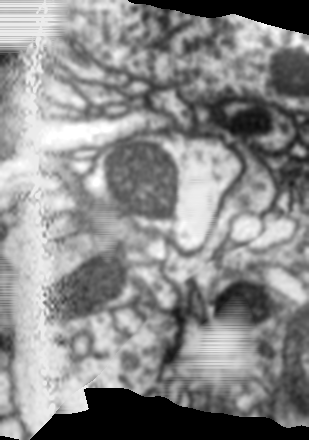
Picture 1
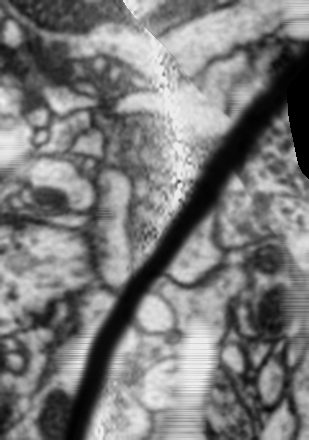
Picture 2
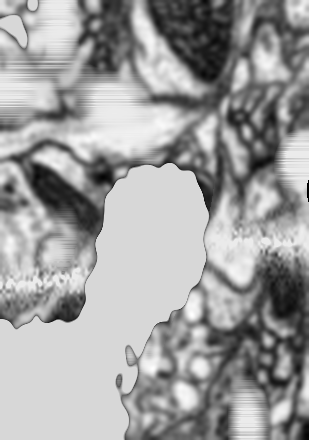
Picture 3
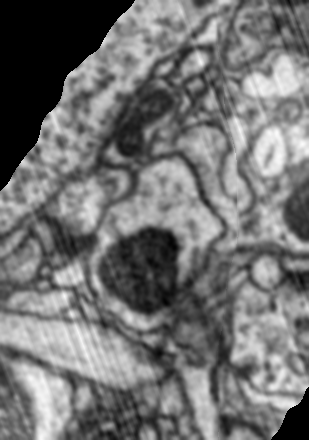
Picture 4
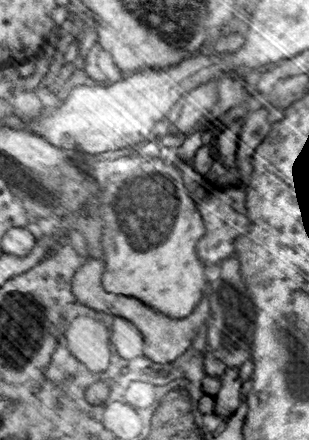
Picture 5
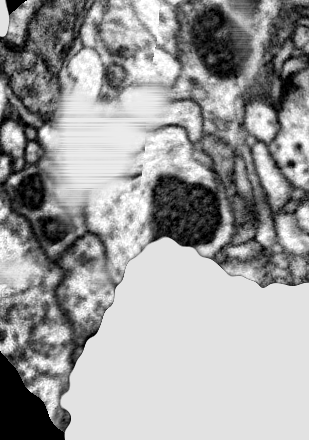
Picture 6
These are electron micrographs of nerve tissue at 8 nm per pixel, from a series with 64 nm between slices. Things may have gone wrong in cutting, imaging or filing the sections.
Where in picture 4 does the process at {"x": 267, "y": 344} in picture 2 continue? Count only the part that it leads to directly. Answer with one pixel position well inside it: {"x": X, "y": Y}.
{"x": 194, "y": 87}

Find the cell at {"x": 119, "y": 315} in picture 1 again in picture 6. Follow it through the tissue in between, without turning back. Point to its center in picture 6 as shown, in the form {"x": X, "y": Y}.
{"x": 260, "y": 118}

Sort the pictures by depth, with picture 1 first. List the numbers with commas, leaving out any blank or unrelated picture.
1, 3, 5, 4, 6, 2

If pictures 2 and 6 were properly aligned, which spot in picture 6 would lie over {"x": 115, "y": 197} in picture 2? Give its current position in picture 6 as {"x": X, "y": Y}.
{"x": 287, "y": 224}

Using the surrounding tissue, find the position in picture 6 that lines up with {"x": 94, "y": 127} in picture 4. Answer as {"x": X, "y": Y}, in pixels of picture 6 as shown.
{"x": 22, "y": 252}

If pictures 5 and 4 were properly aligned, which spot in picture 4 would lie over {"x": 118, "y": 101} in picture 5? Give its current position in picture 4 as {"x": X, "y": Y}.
{"x": 97, "y": 363}

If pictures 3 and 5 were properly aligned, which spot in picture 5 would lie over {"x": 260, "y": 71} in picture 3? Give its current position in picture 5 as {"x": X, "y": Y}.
{"x": 220, "y": 96}

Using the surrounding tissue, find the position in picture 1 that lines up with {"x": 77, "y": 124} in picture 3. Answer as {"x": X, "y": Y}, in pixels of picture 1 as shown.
{"x": 21, "y": 279}

